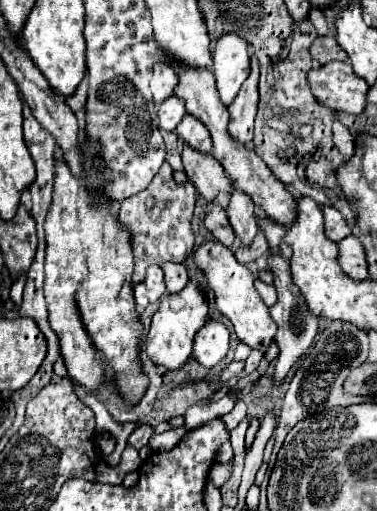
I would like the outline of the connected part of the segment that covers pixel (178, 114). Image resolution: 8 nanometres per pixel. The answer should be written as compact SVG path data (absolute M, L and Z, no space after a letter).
M171 95L169 99L165 99L159 107L159 127L165 131L175 131L175 127L181 123L183 115L185 115L185 103Z

